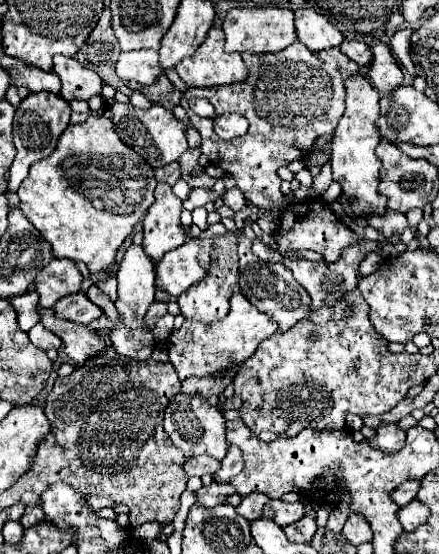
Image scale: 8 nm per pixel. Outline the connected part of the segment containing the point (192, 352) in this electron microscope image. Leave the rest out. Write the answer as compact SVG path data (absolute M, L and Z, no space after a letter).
M241 293L233 295L231 299L231 311L221 323L193 323L185 321L179 331L171 333L171 349L167 349L169 361L175 365L179 379L187 379L191 375L195 377L217 377L225 375L231 369L239 369L241 363L253 355L257 345L271 337L277 331L277 323L269 319L265 313L259 313L257 307L253 307Z

